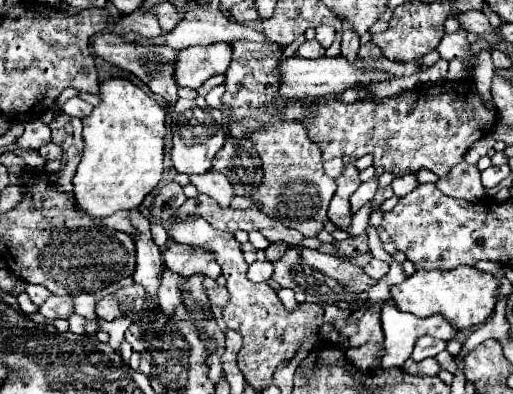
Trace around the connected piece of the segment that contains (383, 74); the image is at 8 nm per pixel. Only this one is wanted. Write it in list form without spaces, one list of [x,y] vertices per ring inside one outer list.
[[[436,51],[422,55],[421,59],[412,61],[412,63],[394,63],[386,57],[380,59],[356,59],[354,63],[350,63],[346,57],[318,57],[318,59],[302,59],[302,57],[292,57],[292,59],[282,59],[280,61],[280,73],[282,73],[282,83],[280,83],[280,95],[282,97],[290,97],[290,99],[302,99],[302,97],[334,97],[344,93],[346,89],[358,87],[358,85],[374,85],[374,83],[382,83],[382,81],[390,81],[394,77],[406,77],[406,75],[414,75],[420,73],[428,67],[432,67],[436,61],[440,59],[440,55]]]

